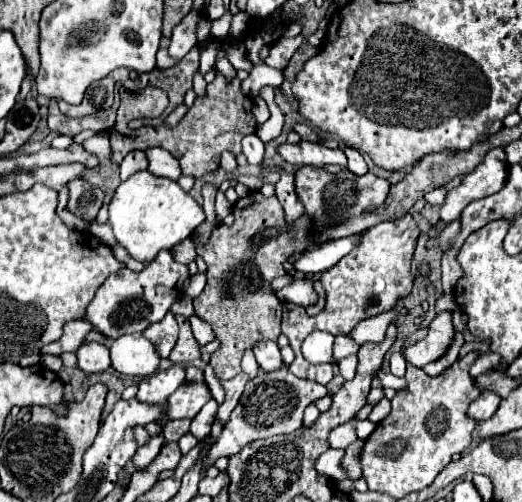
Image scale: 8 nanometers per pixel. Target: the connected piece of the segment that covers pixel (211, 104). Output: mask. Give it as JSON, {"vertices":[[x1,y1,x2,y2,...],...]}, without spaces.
{"vertices":[[220,72,216,74,216,80,208,84,206,96,196,98,194,106,188,110,184,120,174,130,166,128,164,124,158,128,138,128,138,130,128,128,128,122,132,118,148,116,148,112,150,112,148,108,156,108,158,104,168,104,168,94,162,88,146,86,140,92,132,92,132,90,122,88,120,98,122,98,122,102,118,108,118,120,116,120,114,128,110,130,110,144,114,150,112,158,116,164,120,164,122,158,132,150,146,150,152,146,160,146,160,148,168,150,180,162,184,176,198,178,198,176,218,168,220,154,224,150,240,154,242,152,242,146,240,146,242,138,246,134,252,134,256,128,256,120,252,114,252,100,242,94,240,80,236,78,232,84,226,84,226,78]]}

